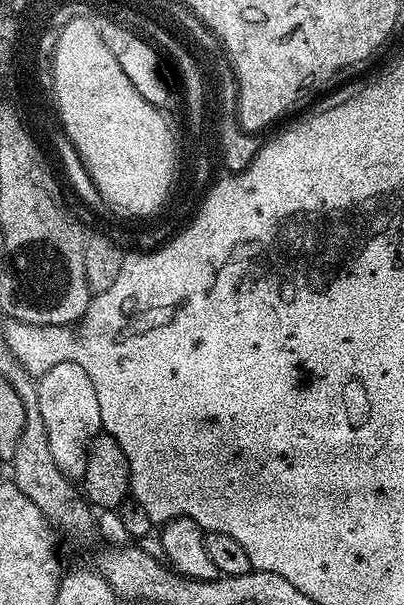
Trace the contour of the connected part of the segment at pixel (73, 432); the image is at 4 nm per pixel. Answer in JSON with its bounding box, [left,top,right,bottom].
[37,362,103,480]

